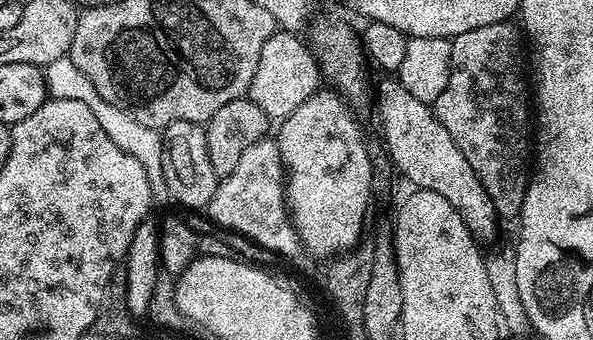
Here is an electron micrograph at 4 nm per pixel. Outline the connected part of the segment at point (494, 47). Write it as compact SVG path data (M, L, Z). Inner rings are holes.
M511 20L490 23L490 27L477 27L474 31L466 31L462 35L451 38L450 75L442 95L438 95L438 99L434 102L434 112L437 119L442 123L442 127L446 127L446 131L450 131L450 139L454 139L454 143L458 143L458 151L462 151L462 155L466 155L466 163L470 163L470 167L474 167L474 175L478 177L482 187L486 189L486 195L490 195L497 214L501 218L512 217L512 219L516 219L519 218L522 211L522 203L526 199L530 180L530 89L529 86L528 89L524 86L524 69L520 66L519 57L520 41L516 38L516 29L512 24Z

